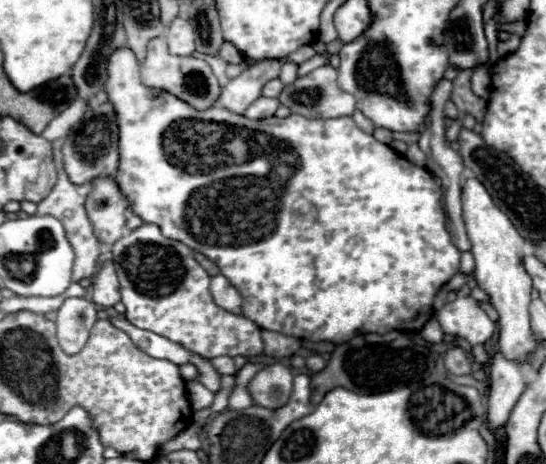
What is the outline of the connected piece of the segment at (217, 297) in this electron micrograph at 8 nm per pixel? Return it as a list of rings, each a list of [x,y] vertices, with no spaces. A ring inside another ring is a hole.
[[[217,274],[211,278],[211,294],[217,306],[221,306],[227,312],[241,314],[241,296],[239,292],[229,284],[229,280],[223,274]]]

